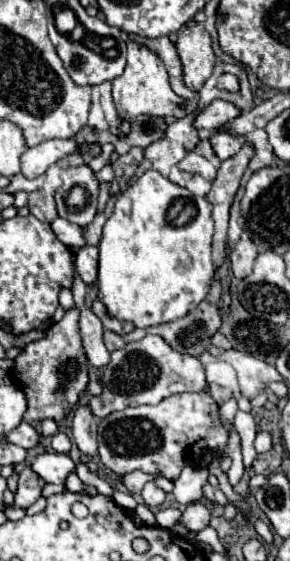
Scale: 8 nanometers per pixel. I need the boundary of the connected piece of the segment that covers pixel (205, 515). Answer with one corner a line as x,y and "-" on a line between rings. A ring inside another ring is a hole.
204,501
190,503
190,505
184,509
180,521
190,529
188,539
192,539
192,533
196,533
196,531
200,531
202,527
208,525
208,521
210,521
210,509
208,509
208,505
206,505

